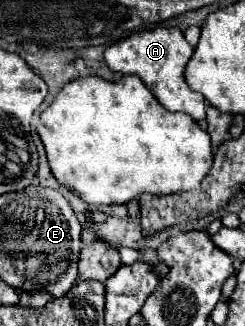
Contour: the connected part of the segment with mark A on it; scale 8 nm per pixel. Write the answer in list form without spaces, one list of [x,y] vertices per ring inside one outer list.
[[[158,26],[152,30],[134,32],[128,38],[112,44],[104,52],[104,58],[112,72],[140,76],[166,110],[186,112],[196,122],[200,122],[206,118],[206,100],[204,100],[204,96],[200,96],[200,92],[194,92],[192,88],[188,88],[186,78],[184,78],[184,68],[186,68],[188,60],[192,58],[192,54],[194,54],[194,48],[186,42],[180,28]]]

